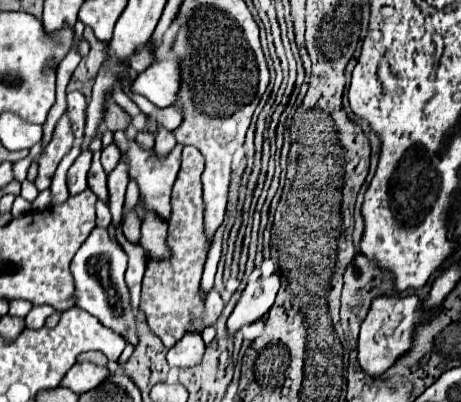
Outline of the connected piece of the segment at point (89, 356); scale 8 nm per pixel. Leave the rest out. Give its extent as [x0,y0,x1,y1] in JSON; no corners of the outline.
[78,350,108,366]

